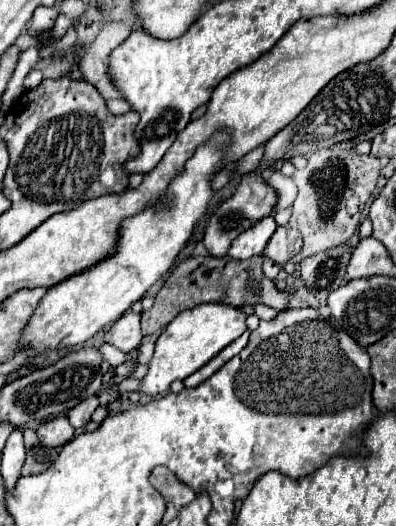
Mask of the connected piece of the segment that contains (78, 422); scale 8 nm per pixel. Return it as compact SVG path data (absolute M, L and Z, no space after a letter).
M90 396L90 398L86 398L82 404L70 408L66 416L68 416L68 420L70 420L70 424L72 424L74 428L82 428L82 426L86 426L86 424L90 422L90 416L92 416L92 412L94 412L96 408L98 408L98 398L96 398L96 396Z

